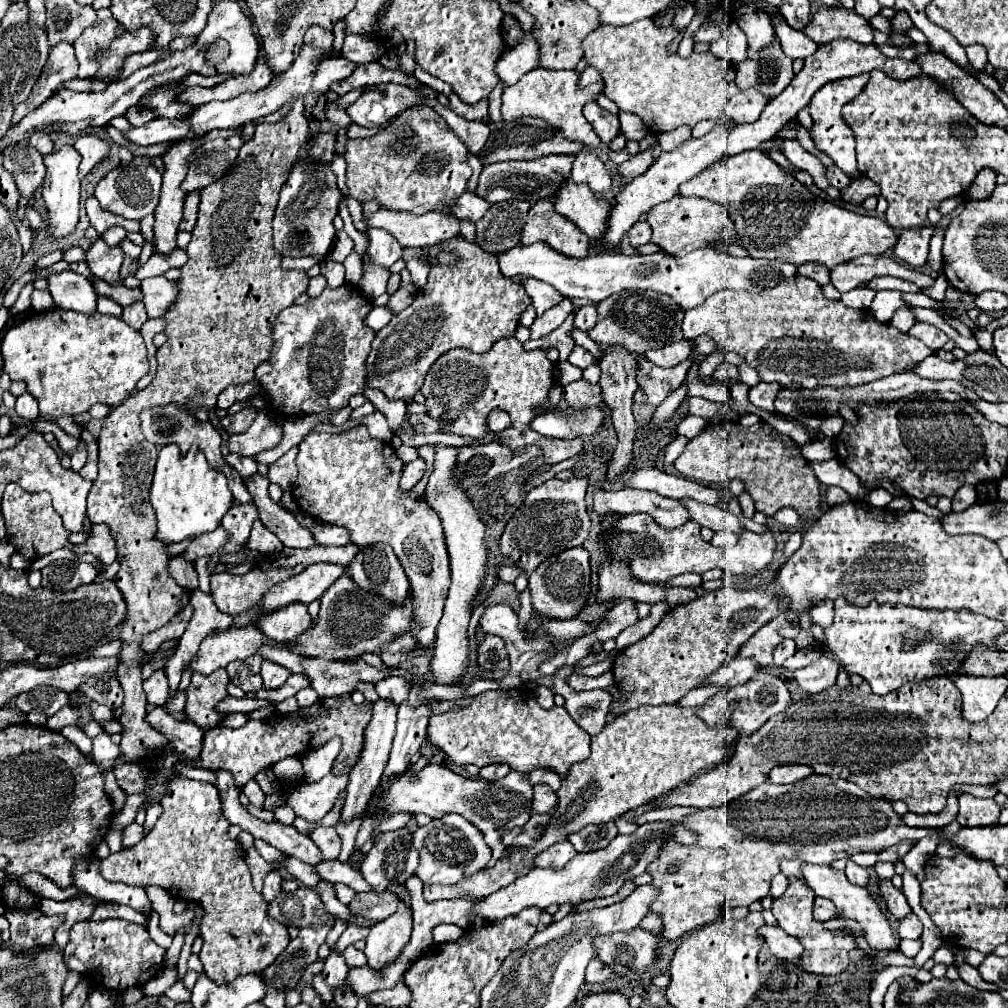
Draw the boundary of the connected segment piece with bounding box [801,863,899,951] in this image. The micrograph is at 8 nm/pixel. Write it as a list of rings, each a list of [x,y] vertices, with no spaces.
[[[803,863],[801,865],[803,871],[803,879],[811,885],[811,889],[825,899],[831,899],[835,903],[835,907],[841,911],[843,917],[853,917],[861,923],[863,927],[863,935],[869,941],[869,945],[873,949],[897,949],[899,939],[895,939],[895,933],[891,929],[889,919],[881,913],[881,909],[877,907],[877,901],[869,895],[869,891],[865,887],[853,885],[849,883],[849,879],[845,877],[845,871],[835,871],[831,865],[811,865],[811,863]]]

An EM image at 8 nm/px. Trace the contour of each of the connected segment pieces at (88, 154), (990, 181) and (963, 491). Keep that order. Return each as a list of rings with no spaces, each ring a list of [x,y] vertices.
[[[79,135],[75,139],[75,149],[81,155],[79,177],[85,177],[101,159],[109,155],[109,145],[97,135]]]
[[[983,169],[983,171],[979,171],[977,173],[977,177],[975,177],[975,181],[971,183],[971,187],[967,189],[967,193],[965,193],[965,199],[967,201],[979,201],[979,199],[987,199],[991,193],[993,193],[993,189],[995,189],[995,185],[997,185],[997,181],[995,181],[995,171],[993,169]]]
[[[963,485],[953,497],[953,511],[965,511],[977,501],[977,491],[973,485]]]

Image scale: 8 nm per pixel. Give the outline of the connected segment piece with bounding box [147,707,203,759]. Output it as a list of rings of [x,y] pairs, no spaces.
[[[155,707],[151,713],[147,713],[147,723],[163,733],[173,749],[183,753],[187,759],[199,757],[199,749],[203,747],[203,729],[199,729],[191,721],[175,719],[163,707]]]

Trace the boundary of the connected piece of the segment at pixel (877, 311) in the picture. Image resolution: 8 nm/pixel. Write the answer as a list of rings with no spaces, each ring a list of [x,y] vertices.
[[[879,291],[871,303],[871,313],[875,319],[889,323],[895,307],[899,307],[903,303],[901,293],[899,291]]]

